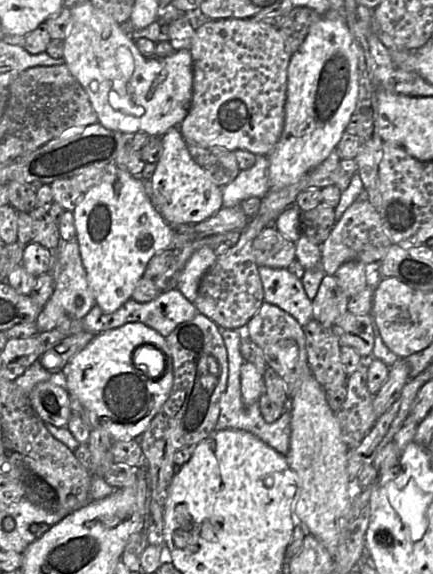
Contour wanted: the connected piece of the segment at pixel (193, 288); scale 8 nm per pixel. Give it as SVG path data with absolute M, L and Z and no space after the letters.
M204 246L193 253L187 261L178 280L177 288L194 304L200 282L205 273L214 265L217 255L214 249Z

